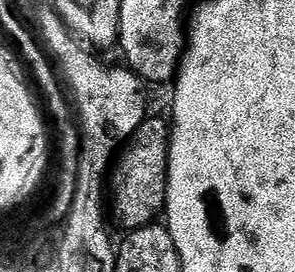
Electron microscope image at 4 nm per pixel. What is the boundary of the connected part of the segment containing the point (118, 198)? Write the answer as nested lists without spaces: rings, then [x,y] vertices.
[[[146,116],[139,128],[129,136],[127,144],[120,150],[111,169],[111,213],[117,216],[122,230],[142,229],[145,225],[154,224],[164,214],[165,200],[169,190],[169,134],[171,125],[161,117]]]

